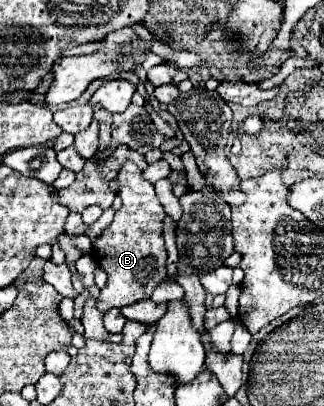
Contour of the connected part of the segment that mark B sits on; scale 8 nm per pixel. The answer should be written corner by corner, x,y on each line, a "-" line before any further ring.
133,162
123,164
117,180
119,180
119,186
121,186
119,196
123,198
123,206
115,212
113,222
93,242
93,252
91,252
97,266
103,272
107,272
107,276
109,276
107,286
101,290
101,294
97,298
97,310
99,312
107,312
111,308
123,308
123,306
131,306
139,300
147,300
147,298
151,298
153,288
167,278
167,266
165,266
167,252
165,252
165,244
163,244
163,216
165,216
165,210
163,210
163,206
159,204
159,200
155,196
153,184
149,184
147,180
141,178
141,170

